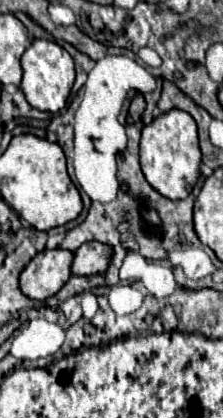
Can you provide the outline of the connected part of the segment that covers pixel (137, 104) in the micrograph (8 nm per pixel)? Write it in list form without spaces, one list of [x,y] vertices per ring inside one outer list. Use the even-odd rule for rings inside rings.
[[[136,95],[134,99],[132,99],[132,103],[130,103],[130,109],[128,109],[128,113],[130,113],[130,117],[132,117],[132,121],[140,121],[140,117],[142,117],[142,113],[144,113],[144,109],[146,109],[146,101],[144,101],[144,95]]]

